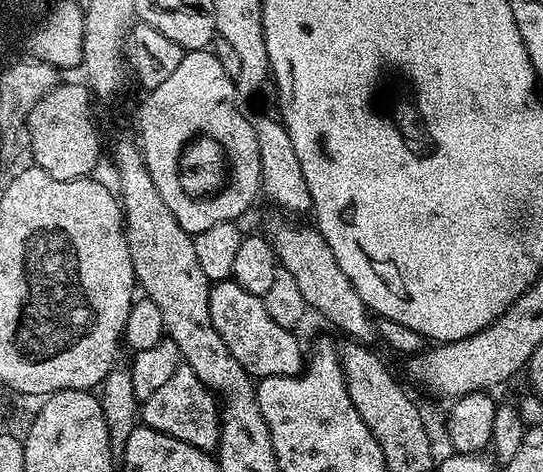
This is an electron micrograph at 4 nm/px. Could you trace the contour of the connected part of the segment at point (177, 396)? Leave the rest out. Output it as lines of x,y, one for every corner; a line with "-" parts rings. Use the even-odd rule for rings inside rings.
185,365
178,366
171,379
157,393
152,393
152,397
144,400
140,407
140,419
145,426
191,443
201,451
213,452
222,432
219,400
213,391
202,384
200,377
196,377
196,373

